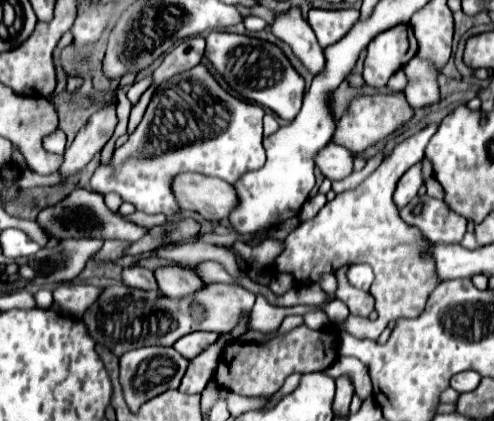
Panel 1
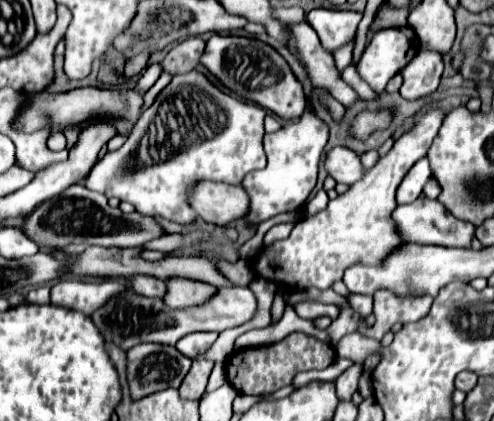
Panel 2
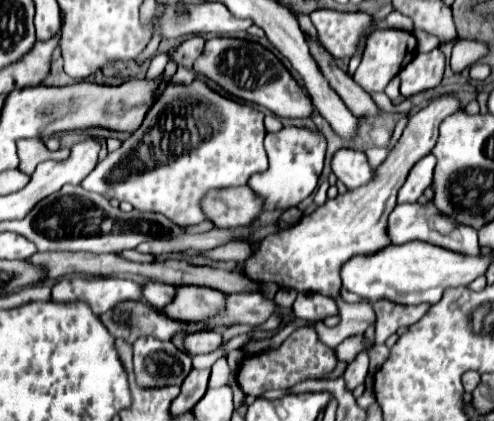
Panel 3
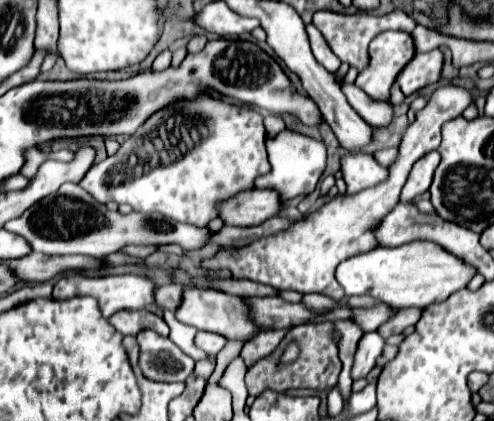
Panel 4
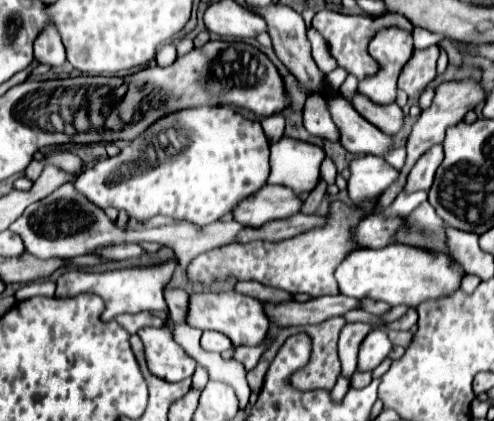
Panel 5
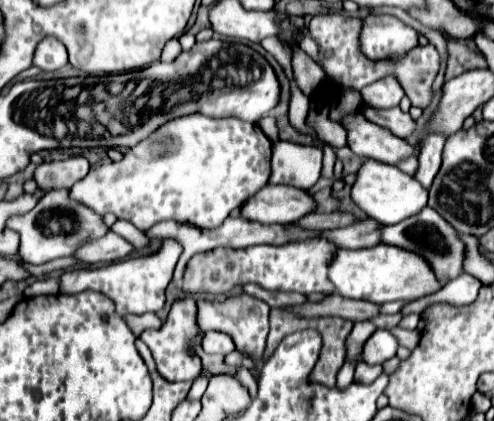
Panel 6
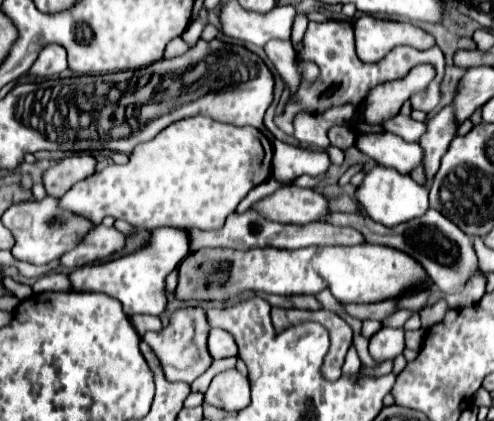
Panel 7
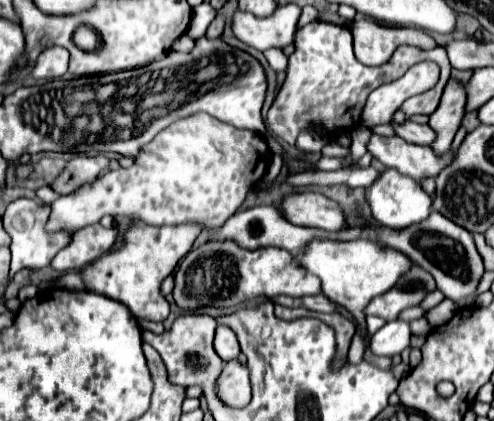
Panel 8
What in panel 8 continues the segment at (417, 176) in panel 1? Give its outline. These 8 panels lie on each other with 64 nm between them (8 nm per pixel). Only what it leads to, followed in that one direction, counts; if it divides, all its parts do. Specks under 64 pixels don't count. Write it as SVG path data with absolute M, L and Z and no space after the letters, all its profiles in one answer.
M450 80L440 100L440 106L436 108L434 114L430 114L428 124L436 132L436 140L430 144L430 148L436 152L436 156L448 152L454 140L454 134L464 116L464 104L466 104L464 94L466 94L464 86L460 86L456 80Z

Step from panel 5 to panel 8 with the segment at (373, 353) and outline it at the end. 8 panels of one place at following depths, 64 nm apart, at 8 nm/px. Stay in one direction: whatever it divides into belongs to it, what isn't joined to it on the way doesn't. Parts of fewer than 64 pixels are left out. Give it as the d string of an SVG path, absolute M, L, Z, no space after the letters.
M392 320L372 336L370 350L376 356L398 356L404 348L410 346L410 326L402 320Z

